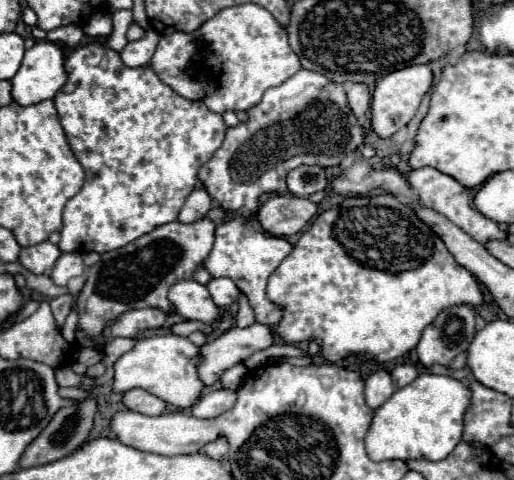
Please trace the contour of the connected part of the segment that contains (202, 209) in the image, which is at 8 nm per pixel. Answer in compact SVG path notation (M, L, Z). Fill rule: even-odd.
M198 186L198 188L188 196L188 200L184 202L178 220L180 220L180 222L186 222L186 224L196 222L196 220L200 220L200 218L204 218L204 216L208 214L210 206L212 206L210 194L208 194L202 186Z

